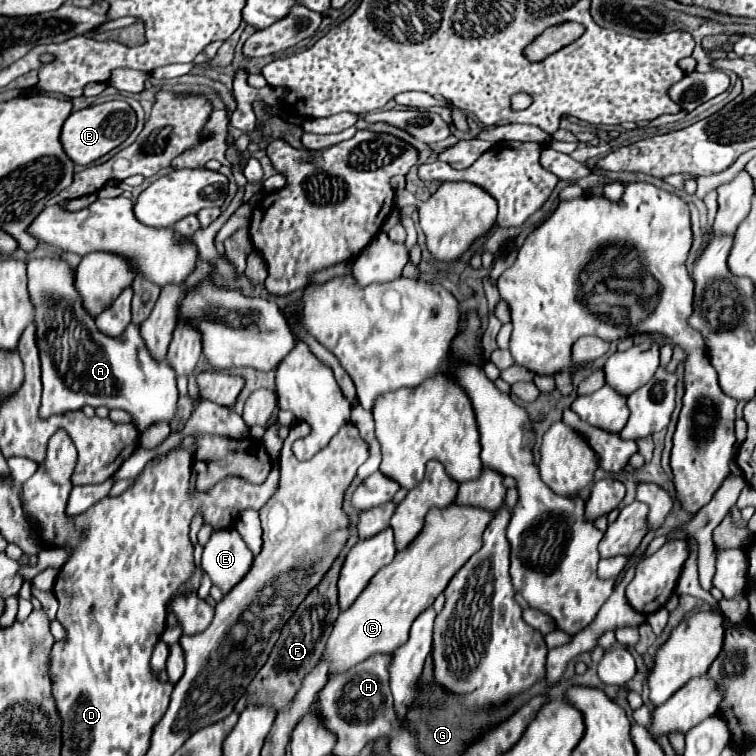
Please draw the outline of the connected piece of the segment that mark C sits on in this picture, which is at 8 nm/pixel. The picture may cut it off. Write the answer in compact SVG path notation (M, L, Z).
M461 504L431 508L419 536L391 564L381 568L351 608L337 618L323 656L331 664L331 672L353 668L373 654L391 654L403 646L413 620L435 602L451 576L483 546L481 534L493 518L495 512Z

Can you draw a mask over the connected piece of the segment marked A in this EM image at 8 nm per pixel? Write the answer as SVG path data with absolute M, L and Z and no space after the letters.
M29 258L27 278L41 358L41 418L81 410L83 406L107 406L111 410L127 410L133 416L133 424L139 432L153 422L173 420L177 406L175 370L167 360L155 360L151 356L137 324L129 324L119 338L101 334L95 326L95 320L85 312L81 296L75 288L75 278L71 272L67 272L67 262L61 258Z

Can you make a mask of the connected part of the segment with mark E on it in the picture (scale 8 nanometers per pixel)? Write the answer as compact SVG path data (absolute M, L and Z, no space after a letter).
M235 528L221 530L211 536L203 548L203 570L211 582L223 592L231 592L253 564L253 554Z

